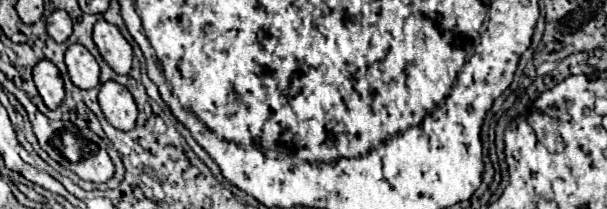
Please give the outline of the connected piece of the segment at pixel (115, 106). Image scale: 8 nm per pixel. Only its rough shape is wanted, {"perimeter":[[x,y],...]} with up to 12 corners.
{"perimeter":[[100,86],[98,102],[118,130],[136,126],[138,108],[126,86]]}

